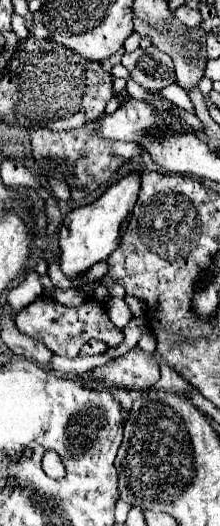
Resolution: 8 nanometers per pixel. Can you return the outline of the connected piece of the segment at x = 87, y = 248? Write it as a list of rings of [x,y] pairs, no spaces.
[[[130,174],[120,182],[112,184],[98,200],[74,208],[64,216],[58,232],[58,246],[60,246],[60,268],[68,278],[78,278],[86,274],[96,262],[106,260],[118,248],[138,198],[138,180],[140,180],[138,174]]]

